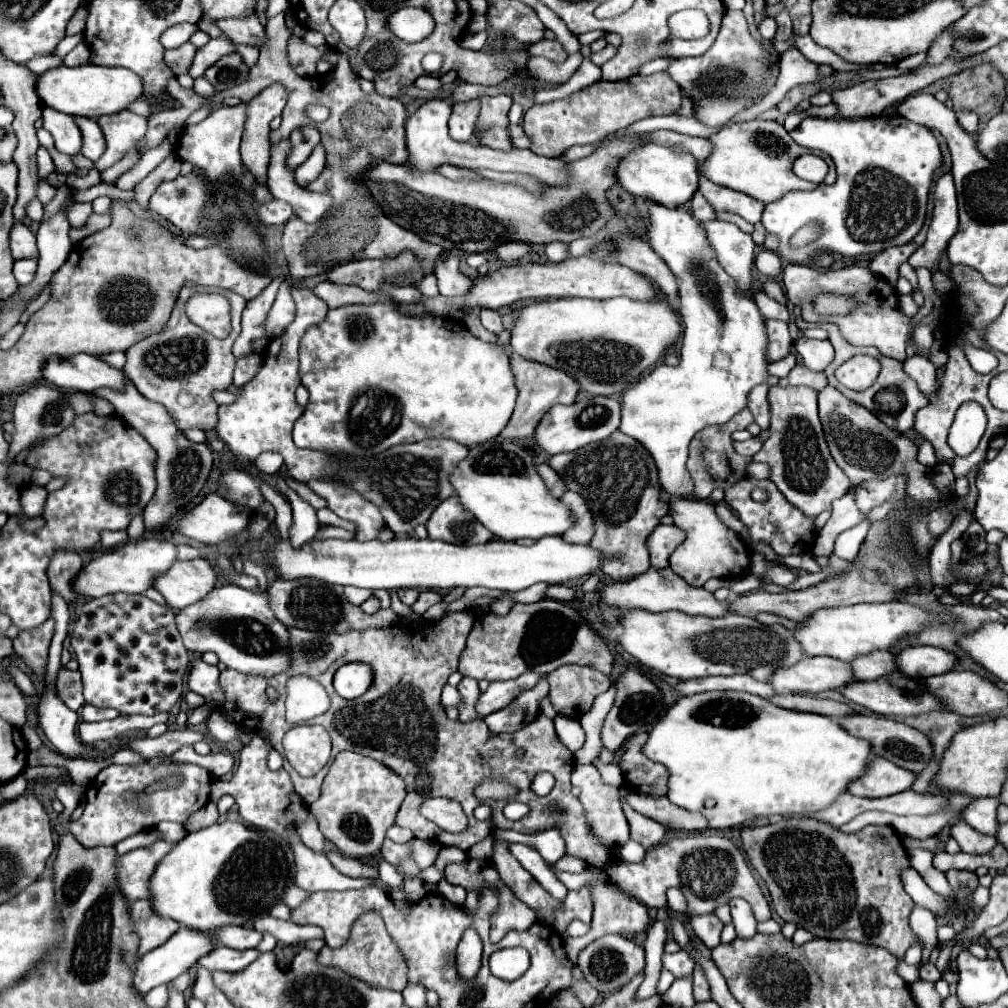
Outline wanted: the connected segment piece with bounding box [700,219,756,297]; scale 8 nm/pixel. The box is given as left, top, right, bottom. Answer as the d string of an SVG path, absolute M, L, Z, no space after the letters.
M702 221L702 229L706 229L706 239L710 241L710 247L714 249L718 263L730 277L736 279L740 291L744 291L748 297L752 297L752 261L754 261L754 241L748 233L740 231L734 223L728 221Z

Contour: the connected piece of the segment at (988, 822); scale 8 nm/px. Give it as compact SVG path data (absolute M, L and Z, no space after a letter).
M982 797L982 799L974 799L964 811L962 811L962 819L974 827L980 833L986 835L994 835L998 821L996 821L996 807L998 807L998 797Z

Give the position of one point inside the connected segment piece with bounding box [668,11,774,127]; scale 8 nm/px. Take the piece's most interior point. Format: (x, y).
(719, 82)

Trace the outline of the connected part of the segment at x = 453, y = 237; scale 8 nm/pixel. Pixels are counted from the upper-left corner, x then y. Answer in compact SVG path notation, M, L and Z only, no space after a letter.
M614 141L612 145L604 149L596 149L588 157L572 161L568 165L568 183L562 187L544 185L540 195L530 193L518 183L502 183L494 179L452 181L434 171L422 173L414 169L410 163L394 165L390 161L370 165L360 175L360 183L368 189L372 199L380 205L382 213L386 213L386 217L390 217L396 225L408 231L414 231L424 241L440 245L442 249L460 249L464 253L488 253L508 241L520 241L520 243L530 243L530 245L534 243L542 245L550 241L570 243L580 237L592 237L594 233L598 233L598 229L602 229L602 225L606 225L606 221L610 221L610 217L614 217L614 209L606 199L606 191L616 183L614 171L616 171L620 157L624 157L634 147L636 145L628 141Z

